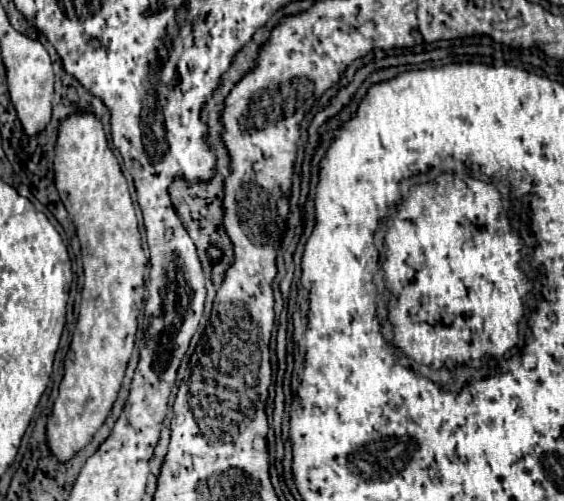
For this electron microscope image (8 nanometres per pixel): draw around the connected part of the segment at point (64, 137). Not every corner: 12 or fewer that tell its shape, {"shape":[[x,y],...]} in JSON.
{"shape":[[95,115],[59,131],[54,185],[85,269],[47,445],[107,421],[135,347],[145,253]]}

